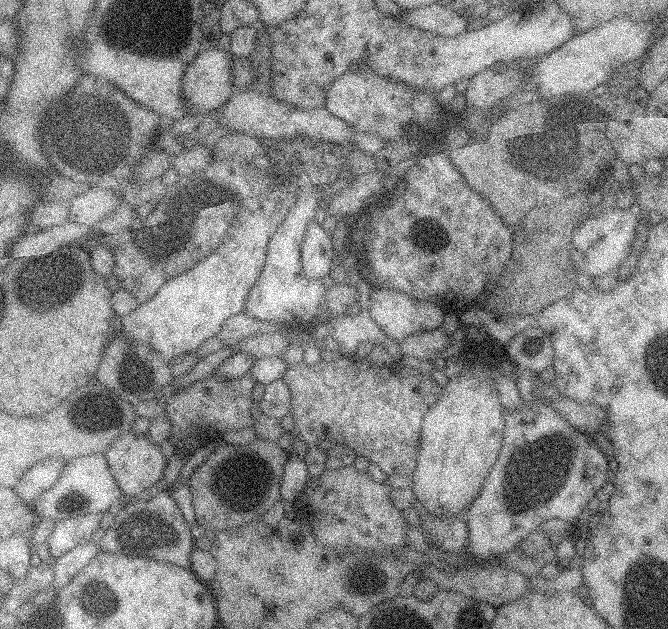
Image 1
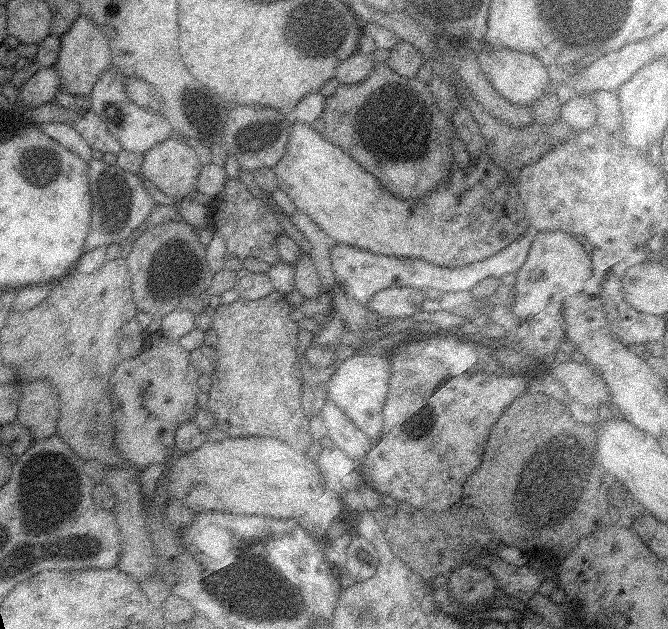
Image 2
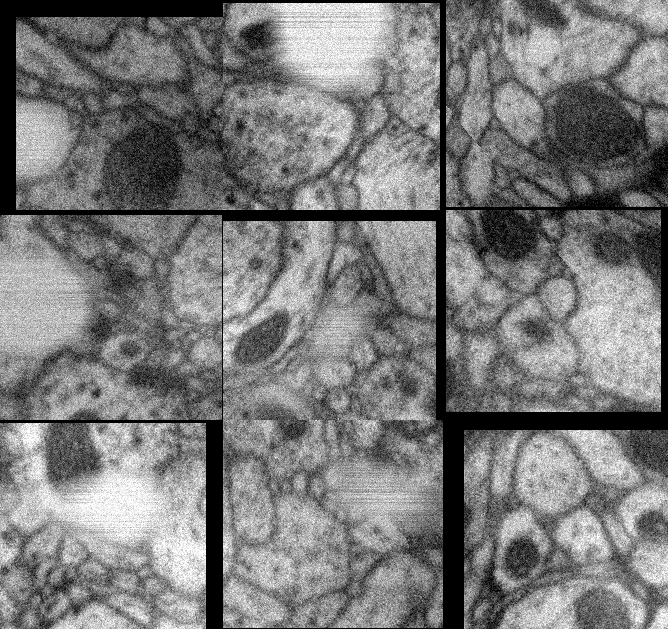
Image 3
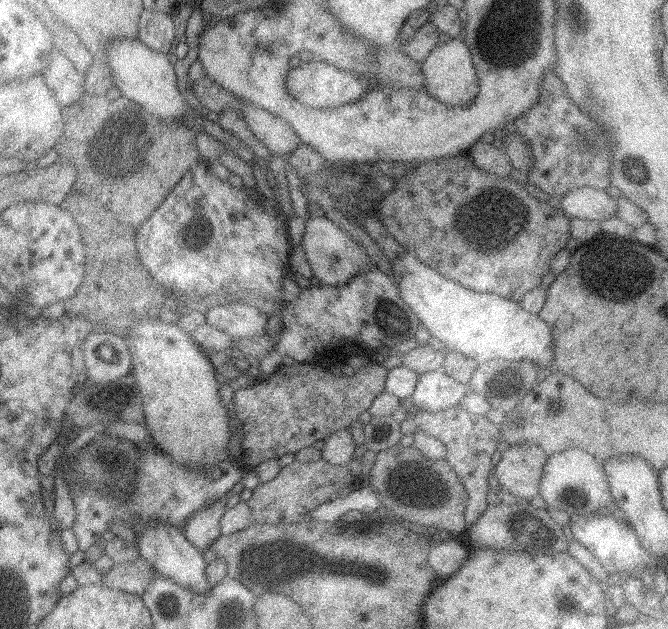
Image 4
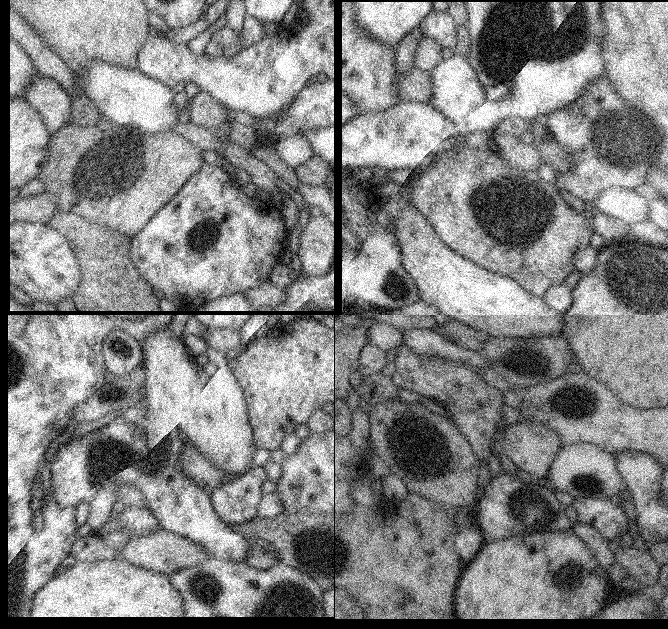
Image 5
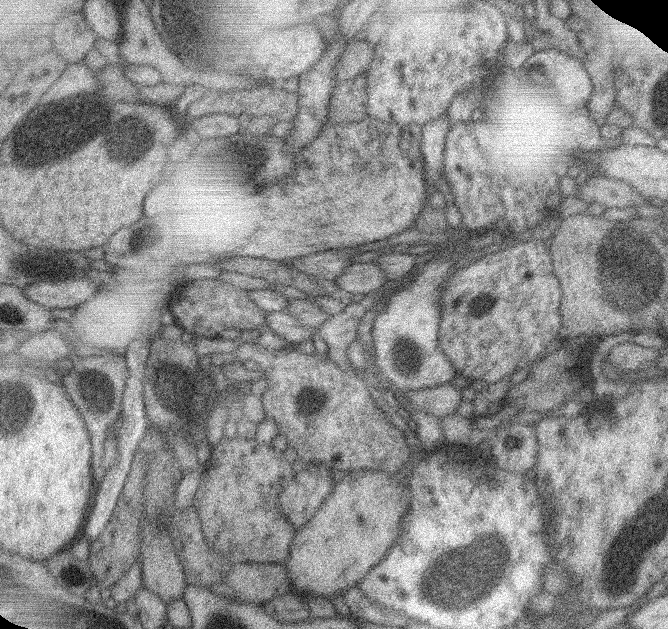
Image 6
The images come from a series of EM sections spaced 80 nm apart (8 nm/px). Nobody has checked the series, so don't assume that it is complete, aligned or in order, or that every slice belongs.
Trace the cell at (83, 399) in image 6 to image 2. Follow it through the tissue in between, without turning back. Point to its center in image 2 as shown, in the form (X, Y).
(120, 203)

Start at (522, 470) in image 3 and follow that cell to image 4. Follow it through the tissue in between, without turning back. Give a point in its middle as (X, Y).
(519, 469)

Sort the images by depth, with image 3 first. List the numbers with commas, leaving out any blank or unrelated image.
3, 6, 2, 1, 5, 4

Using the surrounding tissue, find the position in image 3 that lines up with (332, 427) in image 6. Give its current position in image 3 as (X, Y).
(265, 429)

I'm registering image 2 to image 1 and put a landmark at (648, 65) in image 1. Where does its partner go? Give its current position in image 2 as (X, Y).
(640, 517)

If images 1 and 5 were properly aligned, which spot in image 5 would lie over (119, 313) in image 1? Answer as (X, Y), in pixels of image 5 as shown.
(566, 310)

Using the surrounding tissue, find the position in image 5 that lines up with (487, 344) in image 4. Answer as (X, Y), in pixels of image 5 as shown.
(492, 319)

